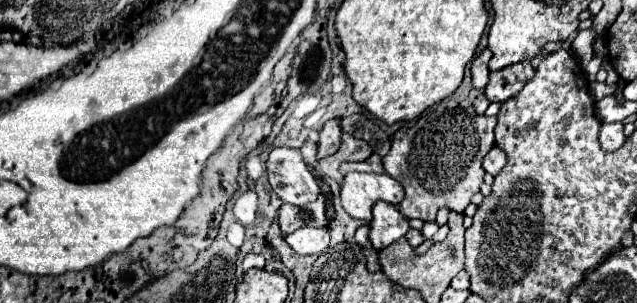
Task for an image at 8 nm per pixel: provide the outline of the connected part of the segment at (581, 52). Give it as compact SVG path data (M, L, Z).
M586 28L586 30L580 30L572 42L572 52L582 66L586 66L594 56L594 40L596 40L596 30Z

